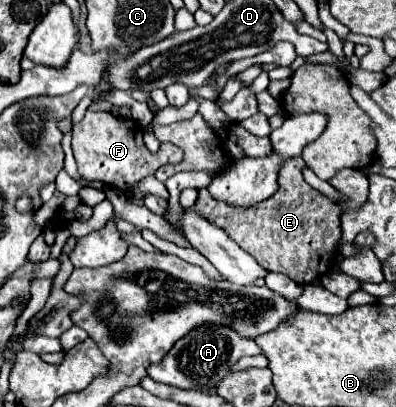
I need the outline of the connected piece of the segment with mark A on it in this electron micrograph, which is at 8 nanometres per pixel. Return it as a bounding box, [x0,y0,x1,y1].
[148,324,262,390]

